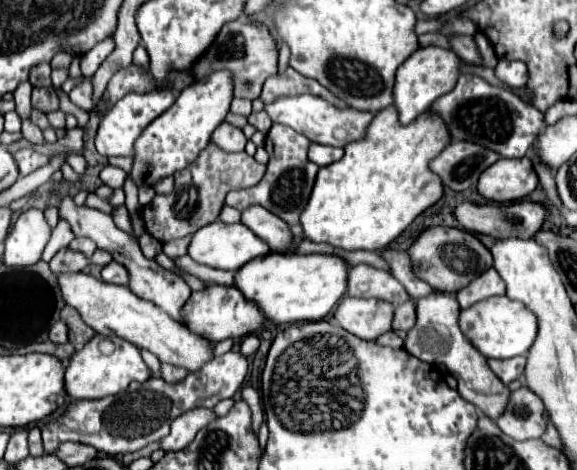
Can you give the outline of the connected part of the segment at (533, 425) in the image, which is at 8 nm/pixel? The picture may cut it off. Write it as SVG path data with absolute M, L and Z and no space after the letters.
M520 387L510 393L510 401L504 413L496 419L502 433L516 441L538 439L544 433L544 403L528 387Z

